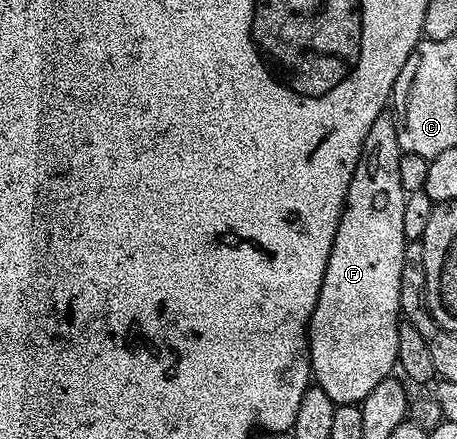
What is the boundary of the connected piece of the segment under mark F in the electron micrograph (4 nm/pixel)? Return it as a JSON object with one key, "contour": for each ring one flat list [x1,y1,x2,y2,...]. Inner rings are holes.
{"contour":[[389,114,371,122,371,130,363,142,361,157,347,190,323,286,319,290,313,317,309,319,311,376,316,387,325,391,334,405,360,404,371,390,375,390,375,386,379,386,379,382,390,379,392,372,389,371,397,364,397,325,401,311,399,290,407,243,403,234,403,206,407,194,403,190,403,182,399,182,399,158,403,153,397,137,398,127,398,121,393,121]]}

